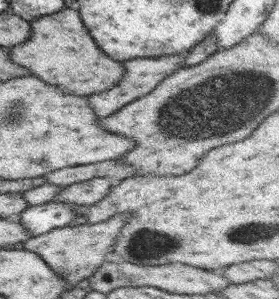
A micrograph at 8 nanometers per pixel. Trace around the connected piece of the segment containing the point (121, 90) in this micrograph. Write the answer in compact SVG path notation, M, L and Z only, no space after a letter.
M185 53L169 54L169 56L162 58L136 58L136 60L130 60L130 62L122 62L124 74L120 76L120 81L116 82L116 86L112 86L110 89L90 94L86 98L88 106L92 108L92 112L98 116L98 119L116 112L122 106L136 100L136 98L148 94L162 79L168 77L172 71L178 69L177 65L183 58L185 58Z

